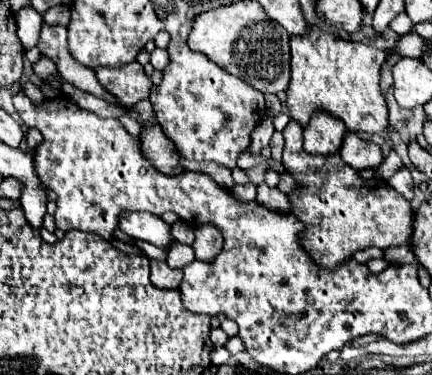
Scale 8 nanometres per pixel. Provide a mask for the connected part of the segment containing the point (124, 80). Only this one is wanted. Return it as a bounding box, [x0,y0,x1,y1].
[95,62,153,108]

